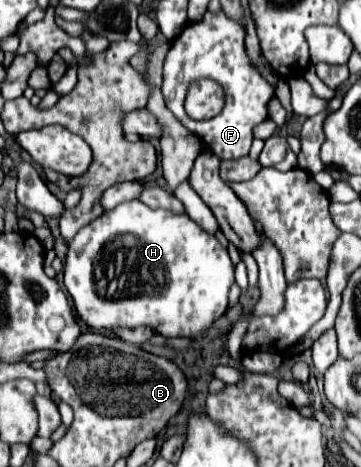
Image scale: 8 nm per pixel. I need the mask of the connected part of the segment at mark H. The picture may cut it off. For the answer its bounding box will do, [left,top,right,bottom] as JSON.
[63,200,235,336]

